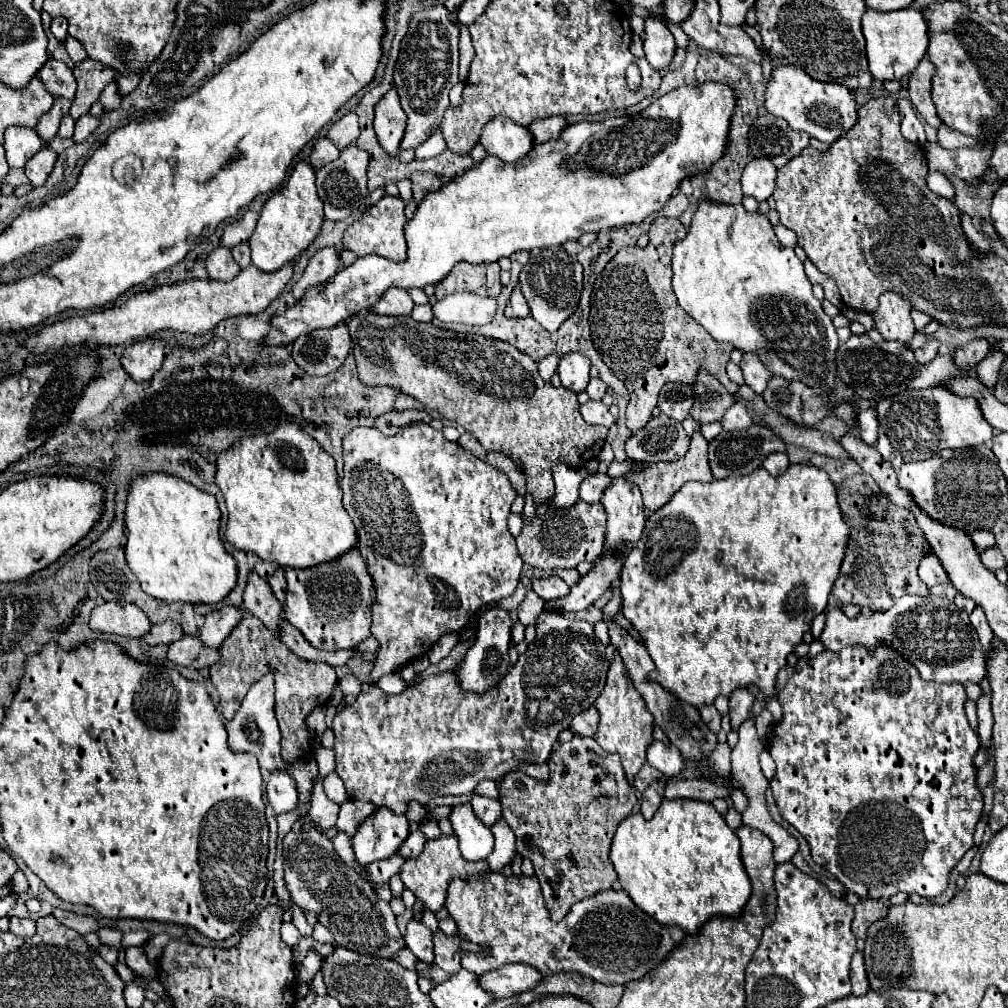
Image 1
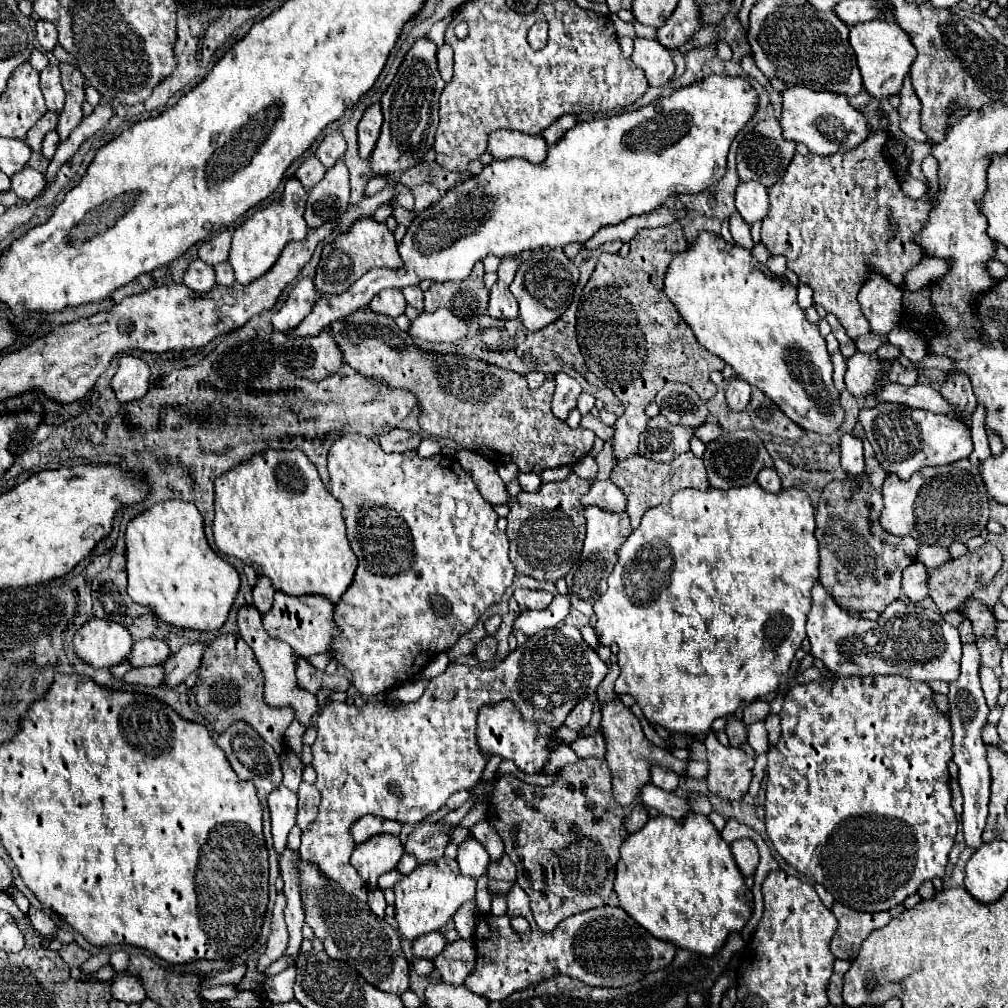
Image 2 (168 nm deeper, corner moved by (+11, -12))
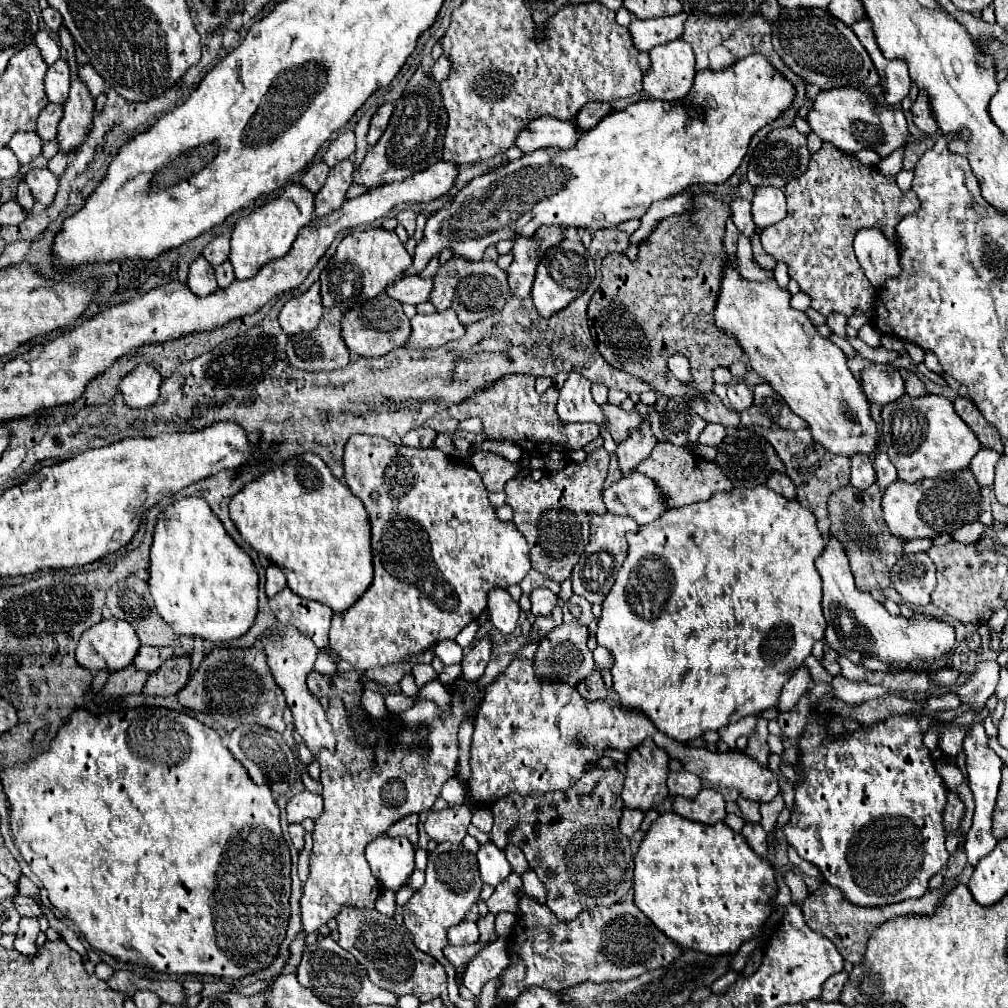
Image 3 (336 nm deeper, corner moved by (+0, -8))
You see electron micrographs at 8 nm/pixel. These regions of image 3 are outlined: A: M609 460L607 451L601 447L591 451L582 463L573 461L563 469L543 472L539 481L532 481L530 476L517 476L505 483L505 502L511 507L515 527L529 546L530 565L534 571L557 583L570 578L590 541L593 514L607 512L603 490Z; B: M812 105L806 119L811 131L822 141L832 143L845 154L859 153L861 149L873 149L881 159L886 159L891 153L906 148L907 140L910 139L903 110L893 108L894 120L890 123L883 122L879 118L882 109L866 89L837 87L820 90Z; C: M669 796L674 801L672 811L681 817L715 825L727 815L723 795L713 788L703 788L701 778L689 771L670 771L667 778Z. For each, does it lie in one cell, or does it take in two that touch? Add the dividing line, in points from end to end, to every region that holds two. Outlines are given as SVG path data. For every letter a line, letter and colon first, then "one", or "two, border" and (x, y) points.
A: one
B: one
C: two, border (704, 788), (692, 798), (679, 796), (672, 798)

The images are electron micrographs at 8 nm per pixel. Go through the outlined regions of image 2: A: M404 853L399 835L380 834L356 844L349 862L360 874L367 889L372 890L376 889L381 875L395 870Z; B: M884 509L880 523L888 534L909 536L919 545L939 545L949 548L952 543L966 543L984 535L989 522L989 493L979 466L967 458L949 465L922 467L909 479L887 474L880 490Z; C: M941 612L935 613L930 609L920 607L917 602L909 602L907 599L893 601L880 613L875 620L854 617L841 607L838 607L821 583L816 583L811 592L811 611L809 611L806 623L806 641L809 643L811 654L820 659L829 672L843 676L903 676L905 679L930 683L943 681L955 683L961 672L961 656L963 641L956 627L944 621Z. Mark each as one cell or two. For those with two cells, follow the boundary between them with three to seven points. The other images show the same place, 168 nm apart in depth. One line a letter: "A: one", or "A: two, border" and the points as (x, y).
A: one
B: one
C: one

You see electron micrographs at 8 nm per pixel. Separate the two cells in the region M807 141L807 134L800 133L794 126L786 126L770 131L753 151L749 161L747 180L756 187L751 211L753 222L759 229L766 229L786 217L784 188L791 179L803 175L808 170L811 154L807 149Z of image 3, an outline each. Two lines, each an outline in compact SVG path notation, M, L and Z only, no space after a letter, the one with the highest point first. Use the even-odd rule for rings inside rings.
M794 126L776 128L770 131L751 155L747 171L749 183L756 188L773 186L784 190L791 179L803 175L808 170L811 154L807 149L807 141L807 134L800 133Z
M773 186L756 188L751 211L753 222L761 230L782 221L787 213L784 190Z

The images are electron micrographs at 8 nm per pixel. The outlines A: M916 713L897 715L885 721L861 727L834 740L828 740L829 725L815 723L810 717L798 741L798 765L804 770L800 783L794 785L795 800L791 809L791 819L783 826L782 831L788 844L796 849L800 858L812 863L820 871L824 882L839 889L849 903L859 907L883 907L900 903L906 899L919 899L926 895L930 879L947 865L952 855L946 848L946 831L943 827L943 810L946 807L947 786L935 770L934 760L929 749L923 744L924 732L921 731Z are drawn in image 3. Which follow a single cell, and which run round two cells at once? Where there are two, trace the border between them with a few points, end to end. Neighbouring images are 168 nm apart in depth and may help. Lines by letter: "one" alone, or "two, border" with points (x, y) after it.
A: one

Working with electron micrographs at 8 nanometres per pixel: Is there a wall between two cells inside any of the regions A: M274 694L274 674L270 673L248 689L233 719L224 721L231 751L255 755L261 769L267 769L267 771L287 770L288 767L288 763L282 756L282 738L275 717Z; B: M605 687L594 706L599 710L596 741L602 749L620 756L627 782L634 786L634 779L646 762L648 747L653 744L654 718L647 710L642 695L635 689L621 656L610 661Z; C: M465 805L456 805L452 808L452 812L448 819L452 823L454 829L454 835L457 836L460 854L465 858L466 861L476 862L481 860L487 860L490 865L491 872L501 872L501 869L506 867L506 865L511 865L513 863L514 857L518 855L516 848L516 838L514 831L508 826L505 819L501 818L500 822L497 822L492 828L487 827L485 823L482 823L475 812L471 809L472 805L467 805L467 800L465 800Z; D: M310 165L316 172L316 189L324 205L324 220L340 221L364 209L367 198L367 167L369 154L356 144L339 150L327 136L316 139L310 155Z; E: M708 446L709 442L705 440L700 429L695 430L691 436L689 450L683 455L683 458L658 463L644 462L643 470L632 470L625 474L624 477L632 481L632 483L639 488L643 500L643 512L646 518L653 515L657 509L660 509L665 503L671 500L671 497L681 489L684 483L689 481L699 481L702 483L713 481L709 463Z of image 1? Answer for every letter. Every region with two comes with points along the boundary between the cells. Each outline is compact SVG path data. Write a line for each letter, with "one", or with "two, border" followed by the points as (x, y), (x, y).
A: one
B: one
C: two, border (491, 828), (493, 848), (486, 857), (487, 859)
D: two, border (340, 150), (338, 156), (333, 161), (322, 166), (316, 172)
E: one

